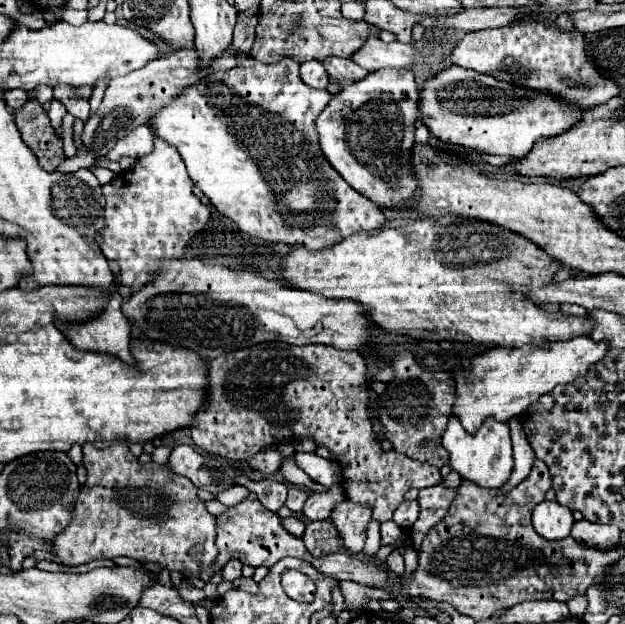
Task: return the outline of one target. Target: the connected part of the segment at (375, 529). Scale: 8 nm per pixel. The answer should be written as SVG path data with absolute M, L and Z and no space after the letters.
M371 520L369 528L367 528L367 542L365 542L365 550L363 550L363 554L365 554L367 558L373 558L373 556L377 554L379 546L381 546L381 536L379 536L379 524L377 524L375 520Z

